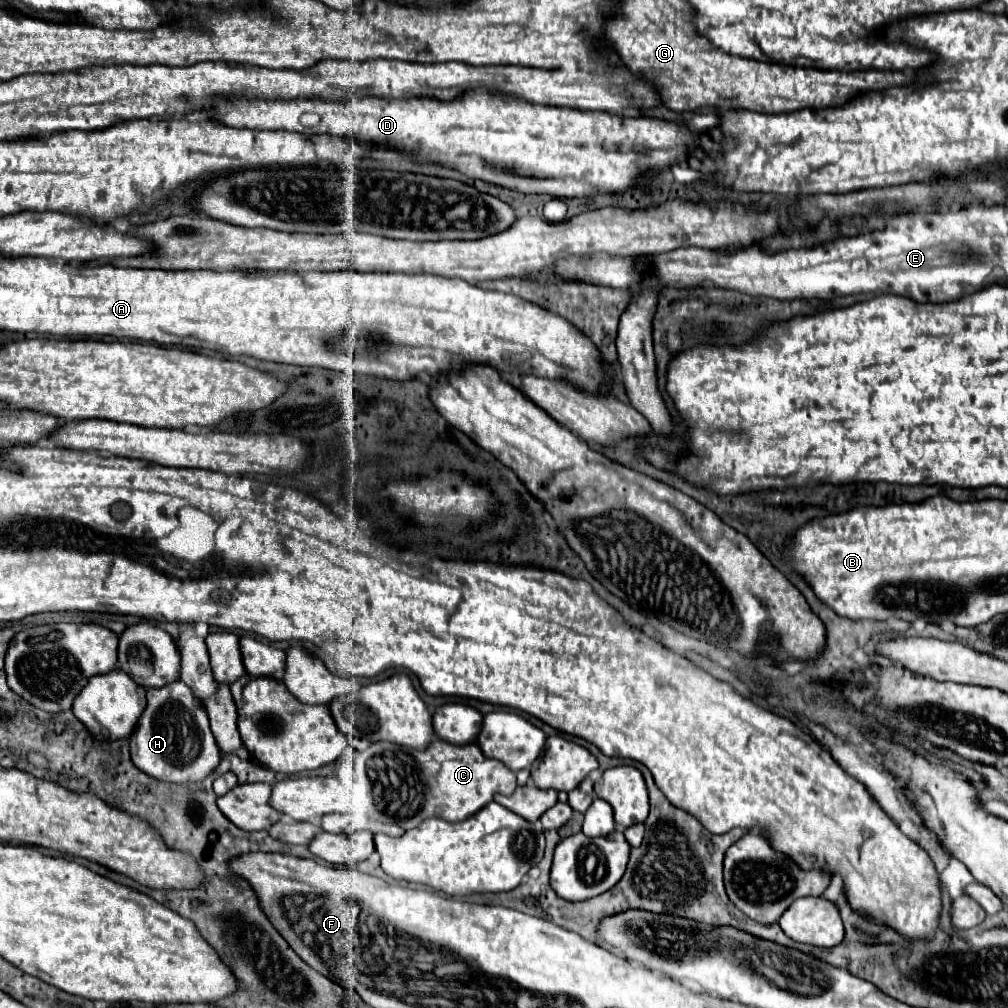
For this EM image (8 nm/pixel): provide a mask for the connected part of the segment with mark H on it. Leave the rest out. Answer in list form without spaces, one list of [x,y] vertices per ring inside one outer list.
[[[170,682],[162,688],[146,690],[148,706],[140,716],[132,736],[130,752],[136,768],[164,782],[198,782],[204,780],[220,762],[220,748],[210,730],[208,714],[202,702],[182,682]]]

